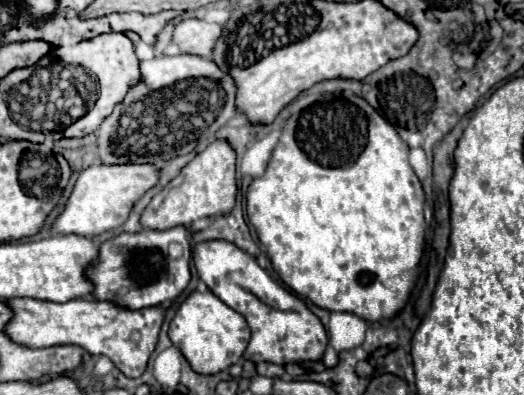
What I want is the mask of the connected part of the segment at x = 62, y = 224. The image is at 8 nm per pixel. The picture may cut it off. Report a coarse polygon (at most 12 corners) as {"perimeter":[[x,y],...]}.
{"perimeter":[[154,164],[82,170],[54,234],[122,226],[158,184]]}

